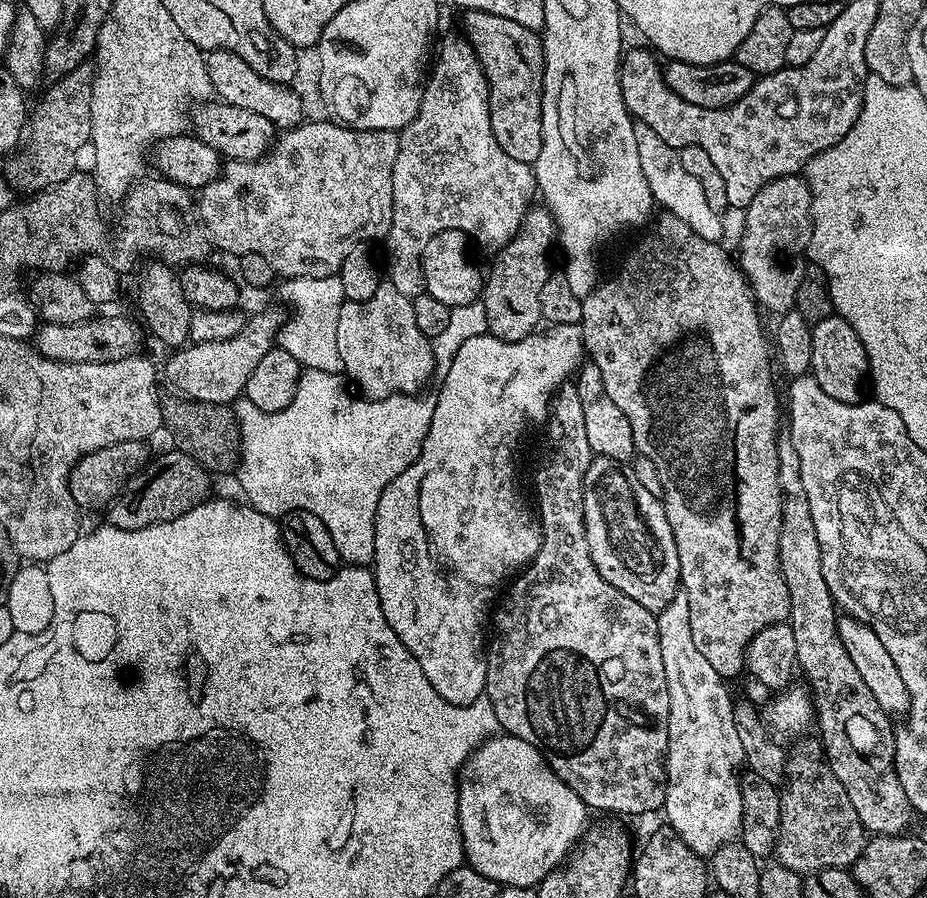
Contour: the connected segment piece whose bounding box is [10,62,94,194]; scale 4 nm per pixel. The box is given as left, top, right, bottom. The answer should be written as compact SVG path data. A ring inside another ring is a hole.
M85 62L79 64L74 70L59 77L48 88L48 93L41 100L40 105L35 105L34 111L30 116L30 123L27 125L26 132L30 139L27 141L28 152L21 151L15 157L16 161L10 164L10 180L17 189L28 192L24 194L37 194L44 191L45 188L51 188L53 184L61 184L66 178L70 178L73 172L77 171L76 155L83 148L89 147L92 139L90 130L90 104L92 102L92 78L94 68L91 63Z

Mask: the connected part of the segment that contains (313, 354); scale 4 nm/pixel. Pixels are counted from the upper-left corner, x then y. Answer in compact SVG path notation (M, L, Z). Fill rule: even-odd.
M337 274L326 278L300 279L291 277L281 283L279 288L281 296L294 310L290 318L283 321L277 333L279 347L293 355L309 371L318 369L326 370L327 373L341 373L343 364L338 351L338 320L345 302L345 291L340 276Z

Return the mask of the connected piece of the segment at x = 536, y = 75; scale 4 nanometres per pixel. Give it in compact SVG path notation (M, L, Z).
M465 11L464 32L480 60L488 83L490 130L510 158L535 165L542 154L542 86L544 85L544 42L534 28L518 26L498 14Z

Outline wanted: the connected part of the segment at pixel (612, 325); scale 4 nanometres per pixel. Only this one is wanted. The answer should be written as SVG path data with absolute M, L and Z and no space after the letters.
M669 212L657 215L648 230L648 237L629 254L628 261L624 264L625 272L620 272L609 280L608 277L601 279L596 289L583 297L580 332L584 335L587 359L596 364L598 370L602 370L602 386L606 386L606 394L610 394L611 400L618 405L618 410L626 414L626 422L630 422L637 453L654 460L658 477L662 480L662 503L670 522L670 530L674 534L674 546L678 550L680 587L686 594L686 602L690 602L690 630L694 633L694 643L720 676L731 678L745 671L744 652L754 634L771 624L785 623L790 610L790 594L786 590L778 558L782 496L778 482L780 463L776 453L776 427L780 420L782 424L782 416L781 413L780 416L776 413L776 396L772 393L774 360L770 355L769 337L768 340L764 337L764 328L760 325L762 312L748 285L748 277L741 272L739 263L733 257L732 260L728 257L727 250L720 248L724 246L717 242L706 242L706 238L694 234L694 230L690 230L690 226L682 222L682 218Z

